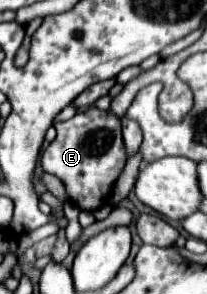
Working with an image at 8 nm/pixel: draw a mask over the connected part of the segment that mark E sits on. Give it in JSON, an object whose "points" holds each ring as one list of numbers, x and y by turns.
{"points":[[89,107,87,111,79,111,69,121,55,123,55,129,57,129,55,141,41,155,43,169,47,173,57,175,65,183,69,199,79,209,83,211,99,209,107,201,127,161,121,137,121,119,115,117,111,111]]}

